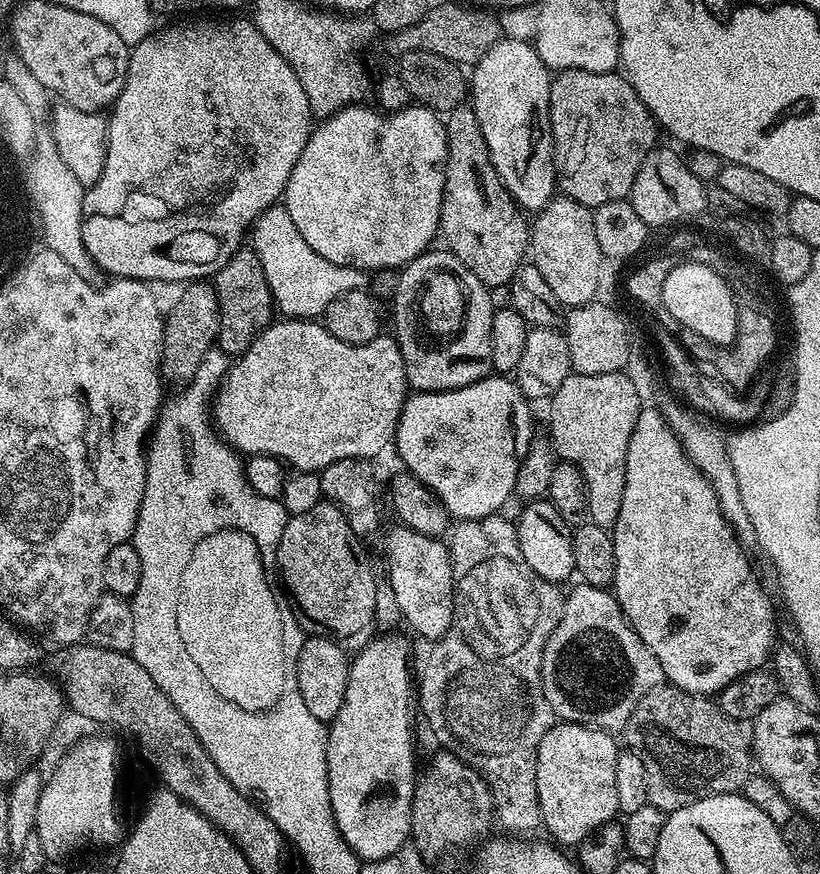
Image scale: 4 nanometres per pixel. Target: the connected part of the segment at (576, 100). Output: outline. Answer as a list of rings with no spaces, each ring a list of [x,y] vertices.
[[[566,68],[552,76],[550,86],[552,166],[559,191],[574,202],[595,209],[606,202],[628,200],[632,195],[632,174],[646,154],[657,147],[658,125],[652,111],[634,90],[632,81],[619,71],[591,72]]]

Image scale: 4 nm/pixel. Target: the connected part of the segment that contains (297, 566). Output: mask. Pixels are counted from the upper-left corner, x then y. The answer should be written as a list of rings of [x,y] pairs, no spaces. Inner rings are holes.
[[[321,502],[319,504],[315,504],[315,506],[311,508],[311,510],[306,510],[306,514],[298,514],[297,516],[289,516],[288,521],[286,522],[286,526],[282,530],[282,538],[278,542],[278,550],[276,551],[276,572],[278,573],[279,583],[282,585],[282,588],[283,588],[282,583],[284,583],[284,588],[286,591],[288,591],[289,598],[292,599],[292,605],[290,604],[290,611],[292,615],[295,616],[297,622],[299,622],[300,627],[304,629],[305,633],[308,633],[314,636],[327,636],[329,638],[341,638],[340,636],[356,636],[359,634],[359,632],[366,631],[368,627],[370,626],[373,627],[373,624],[375,621],[375,600],[376,600],[375,582],[376,582],[377,573],[375,571],[372,572],[372,564],[370,561],[368,561],[367,554],[364,553],[363,546],[365,545],[362,543],[362,540],[353,535],[353,531],[351,529],[352,526],[354,525],[353,521],[351,519],[350,520],[347,520],[347,519],[349,519],[349,517],[346,515],[345,510],[340,508],[339,505],[331,503],[331,502]]]

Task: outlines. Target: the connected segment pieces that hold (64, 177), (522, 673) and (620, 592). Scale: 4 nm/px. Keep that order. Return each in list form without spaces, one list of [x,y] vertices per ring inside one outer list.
[[[54,141],[39,144],[39,159],[36,159],[35,168],[31,170],[31,186],[36,201],[39,201],[42,240],[47,251],[58,254],[58,258],[62,258],[62,262],[66,262],[66,266],[70,266],[70,270],[78,274],[81,281],[99,281],[98,278],[102,276],[100,267],[90,258],[80,233],[80,207],[84,201],[82,185],[62,162]]]
[[[496,513],[482,519],[472,519],[459,521],[451,529],[448,545],[449,556],[452,566],[452,592],[453,608],[452,622],[446,630],[446,634],[440,637],[431,645],[428,657],[424,660],[424,673],[418,676],[418,708],[428,721],[427,727],[430,729],[435,743],[441,749],[453,752],[459,760],[467,762],[476,773],[488,784],[492,791],[492,807],[494,809],[495,819],[504,828],[509,828],[509,833],[520,834],[516,832],[532,832],[535,828],[541,827],[540,803],[536,793],[536,759],[538,758],[538,746],[542,738],[550,731],[554,723],[554,717],[550,706],[544,697],[544,687],[541,685],[541,662],[542,654],[546,642],[555,626],[561,621],[562,612],[565,610],[565,591],[549,580],[542,579],[538,574],[534,574],[530,566],[526,563],[526,558],[522,555],[519,542],[515,538],[515,523],[503,517],[504,515]]]
[[[641,407],[638,414],[638,422],[634,422],[634,434],[630,434],[630,450],[626,450],[626,494],[622,494],[622,511],[618,514],[616,527],[611,529],[612,541],[614,542],[614,558],[616,569],[614,570],[614,595],[624,617],[630,622],[630,626],[650,646],[654,658],[664,671],[665,681],[671,687],[681,688],[687,692],[695,692],[697,696],[711,697],[719,694],[730,682],[742,678],[747,672],[763,669],[769,663],[777,643],[776,637],[776,612],[772,609],[772,600],[768,597],[766,589],[760,585],[748,556],[744,553],[745,545],[742,543],[736,531],[729,526],[722,510],[718,506],[718,498],[710,486],[710,482],[690,462],[685,454],[680,439],[674,434],[674,430],[665,422],[660,412],[652,408]]]

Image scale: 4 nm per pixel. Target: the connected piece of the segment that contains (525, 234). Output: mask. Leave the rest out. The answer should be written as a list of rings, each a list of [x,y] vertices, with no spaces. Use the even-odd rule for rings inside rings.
[[[470,106],[451,109],[446,116],[445,132],[448,135],[448,161],[439,231],[448,243],[445,244],[447,251],[453,252],[489,289],[511,285],[514,274],[525,263],[530,252],[529,221],[496,173],[486,138],[482,138],[482,126],[478,126],[476,111]]]

